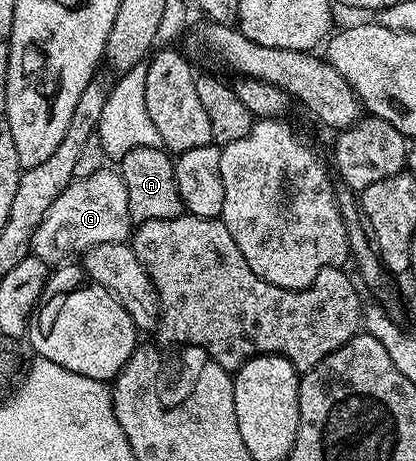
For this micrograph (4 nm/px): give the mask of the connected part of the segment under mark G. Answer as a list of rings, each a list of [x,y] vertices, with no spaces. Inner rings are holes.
[[[106,167],[102,171],[94,171],[94,175],[76,177],[58,199],[50,205],[50,211],[42,219],[32,236],[31,252],[35,256],[47,258],[48,249],[53,249],[56,253],[77,253],[83,255],[97,245],[106,243],[127,242],[133,232],[134,222],[128,210],[128,200],[126,199],[126,183],[120,178],[119,172],[115,168]]]

